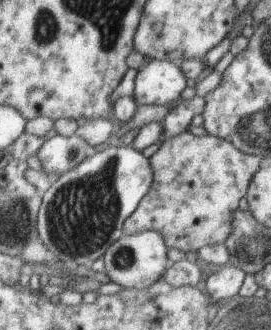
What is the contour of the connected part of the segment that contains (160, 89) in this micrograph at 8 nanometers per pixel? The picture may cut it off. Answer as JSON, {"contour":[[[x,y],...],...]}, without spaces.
{"contour":[[[151,59],[135,76],[132,99],[140,105],[171,105],[180,99],[187,78],[179,63]]]}

